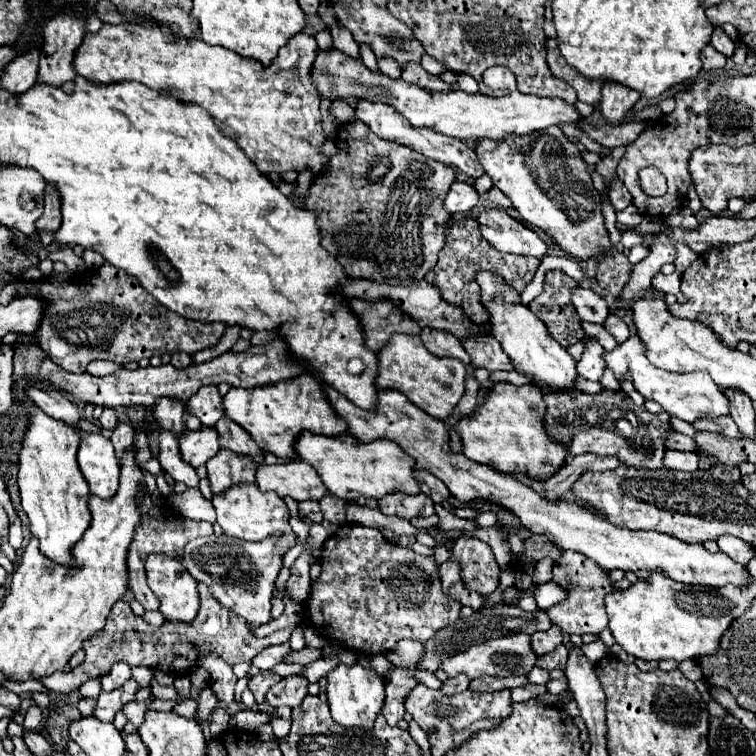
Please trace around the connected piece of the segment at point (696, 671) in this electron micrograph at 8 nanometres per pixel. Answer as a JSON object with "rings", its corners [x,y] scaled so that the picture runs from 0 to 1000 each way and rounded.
{"rings":[[[903,874],[903,877],[898,877],[898,888],[909,896],[909,898],[914,898],[914,901],[925,901],[925,898],[930,898],[930,890],[927,890],[927,882],[922,880],[922,874]]]}

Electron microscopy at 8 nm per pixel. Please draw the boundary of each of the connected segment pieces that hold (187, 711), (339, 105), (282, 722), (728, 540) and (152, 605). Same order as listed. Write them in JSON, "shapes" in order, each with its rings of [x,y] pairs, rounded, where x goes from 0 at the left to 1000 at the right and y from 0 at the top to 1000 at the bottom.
{"shapes":[[[[247,925],[247,927],[237,930],[229,940],[234,946],[242,946],[242,948],[258,948],[261,946],[261,927],[258,925]]],[[[443,134],[438,136],[438,149],[451,160],[451,163],[459,163],[459,160],[470,160],[470,147],[462,136],[454,136],[454,134]]],[[[364,948],[364,951],[358,954],[358,962],[361,967],[364,967],[364,975],[372,978],[372,975],[377,975],[377,972],[382,970],[385,954],[382,951],[372,951],[372,948]]],[[[970,708],[951,710],[951,726],[956,731],[962,731],[970,742],[978,742],[978,747],[988,747],[993,742],[993,737],[999,734],[999,726],[993,726],[993,721],[988,721],[985,716],[980,716],[978,710],[970,710]]],[[[197,652],[187,665],[187,679],[189,679],[189,689],[179,702],[179,713],[176,713],[173,724],[171,724],[171,737],[168,737],[171,779],[176,782],[179,792],[192,803],[192,808],[210,808],[210,795],[200,784],[200,779],[194,776],[194,769],[192,769],[192,739],[194,739],[194,734],[218,731],[224,737],[231,737],[231,729],[242,726],[242,721],[247,721],[247,716],[253,716],[258,710],[269,710],[269,708],[282,708],[282,697],[276,692],[250,689],[250,687],[239,684],[237,679],[218,679],[218,673],[210,673],[210,671],[205,671],[200,665]]]]}

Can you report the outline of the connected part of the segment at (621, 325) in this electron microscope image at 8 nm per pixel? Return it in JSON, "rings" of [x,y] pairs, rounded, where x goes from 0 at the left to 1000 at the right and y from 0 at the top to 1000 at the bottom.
{"rings":[[[807,415],[799,427],[800,435],[808,440],[815,451],[821,455],[833,446],[832,434],[828,427],[816,417]]]}

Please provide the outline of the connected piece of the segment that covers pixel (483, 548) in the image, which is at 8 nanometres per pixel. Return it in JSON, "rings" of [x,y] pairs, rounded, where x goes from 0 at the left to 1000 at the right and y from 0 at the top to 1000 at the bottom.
{"rings":[[[607,710],[599,724],[599,734],[610,739],[612,769],[620,782],[649,787],[660,774],[660,747],[644,718],[626,710]]]}

